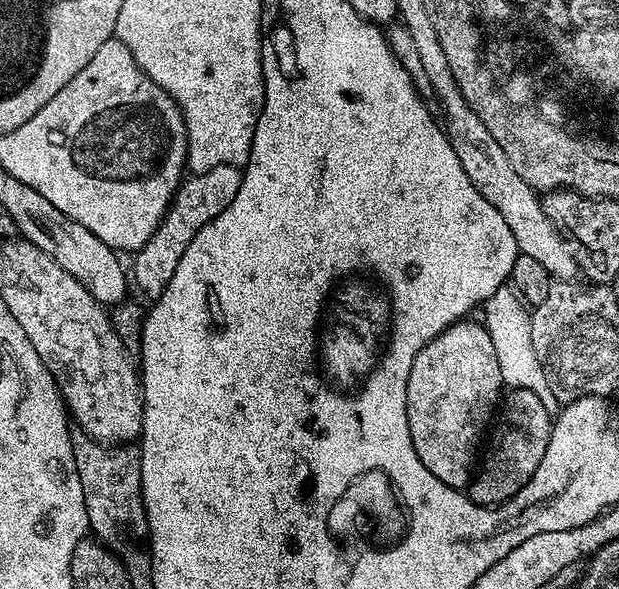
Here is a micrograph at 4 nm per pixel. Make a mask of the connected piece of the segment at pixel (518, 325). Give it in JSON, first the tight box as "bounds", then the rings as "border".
{"bounds":[483,286,555,401],"border":[[[506,286],[495,290],[495,294],[491,294],[491,298],[485,300],[483,311],[485,311],[483,317],[485,329],[487,334],[491,334],[491,343],[495,345],[495,354],[499,357],[502,385],[510,389],[531,390],[539,394],[541,400],[552,401],[555,392],[531,342],[531,312],[526,303],[512,287]]]}

